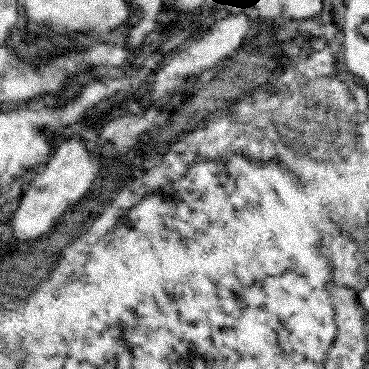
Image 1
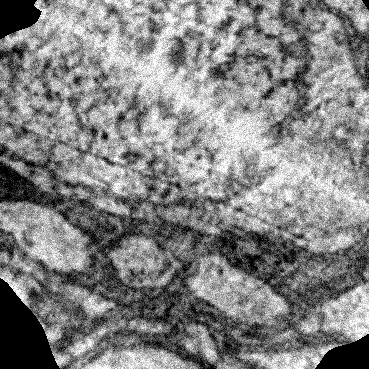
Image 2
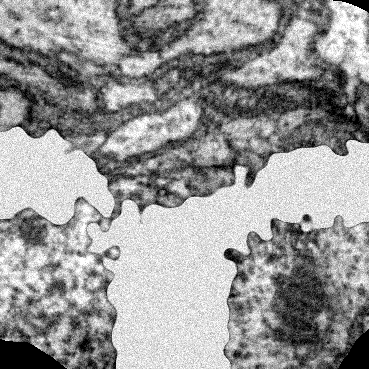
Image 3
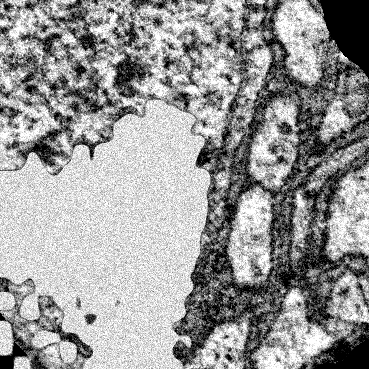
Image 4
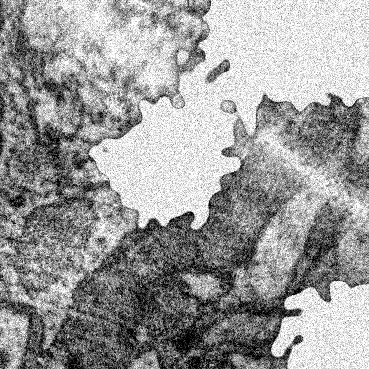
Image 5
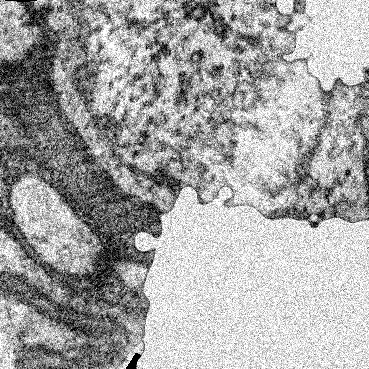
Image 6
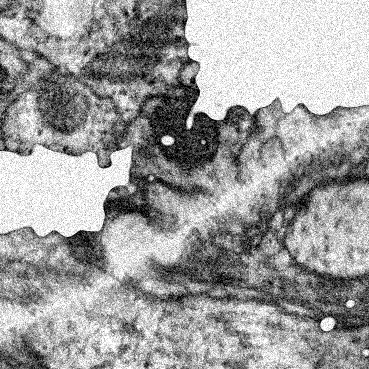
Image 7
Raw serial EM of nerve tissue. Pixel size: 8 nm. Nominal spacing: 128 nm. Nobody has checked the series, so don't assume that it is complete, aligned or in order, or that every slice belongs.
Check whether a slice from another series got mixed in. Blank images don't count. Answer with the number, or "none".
7

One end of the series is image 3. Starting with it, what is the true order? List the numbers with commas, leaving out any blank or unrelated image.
3, 4, 2, 1, 6, 5

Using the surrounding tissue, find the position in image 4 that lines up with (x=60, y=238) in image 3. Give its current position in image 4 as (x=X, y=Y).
(x=207, y=57)

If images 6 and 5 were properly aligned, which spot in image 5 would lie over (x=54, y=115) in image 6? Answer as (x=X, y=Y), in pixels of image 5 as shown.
(x=331, y=114)

